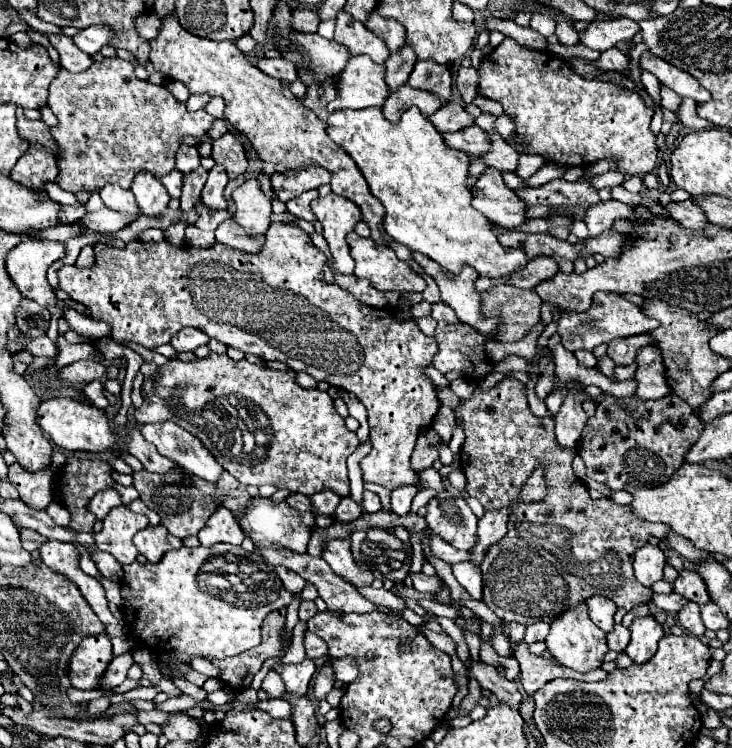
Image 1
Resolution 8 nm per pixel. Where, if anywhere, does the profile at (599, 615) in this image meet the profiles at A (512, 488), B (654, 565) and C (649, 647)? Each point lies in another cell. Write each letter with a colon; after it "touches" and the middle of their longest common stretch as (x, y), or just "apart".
A: touches (605, 596)
B: apart
C: apart

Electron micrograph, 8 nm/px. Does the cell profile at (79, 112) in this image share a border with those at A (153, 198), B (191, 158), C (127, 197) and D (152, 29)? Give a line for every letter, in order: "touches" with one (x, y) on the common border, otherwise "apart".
A: touches (144, 170)
B: touches (174, 155)
C: touches (116, 183)
D: apart

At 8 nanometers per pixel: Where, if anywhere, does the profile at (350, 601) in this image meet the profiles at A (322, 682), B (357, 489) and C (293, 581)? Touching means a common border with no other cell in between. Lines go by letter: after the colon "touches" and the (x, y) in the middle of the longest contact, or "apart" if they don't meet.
A: apart
B: apart
C: touches (292, 571)

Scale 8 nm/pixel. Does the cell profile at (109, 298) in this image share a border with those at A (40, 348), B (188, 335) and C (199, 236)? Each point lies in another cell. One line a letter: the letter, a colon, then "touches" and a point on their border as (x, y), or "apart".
A: apart
B: touches (190, 327)
C: touches (199, 246)

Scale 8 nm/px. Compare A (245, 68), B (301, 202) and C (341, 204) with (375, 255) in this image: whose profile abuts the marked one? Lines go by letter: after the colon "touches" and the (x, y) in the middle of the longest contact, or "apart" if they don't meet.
A: touches (378, 242)
B: apart
C: touches (350, 252)

